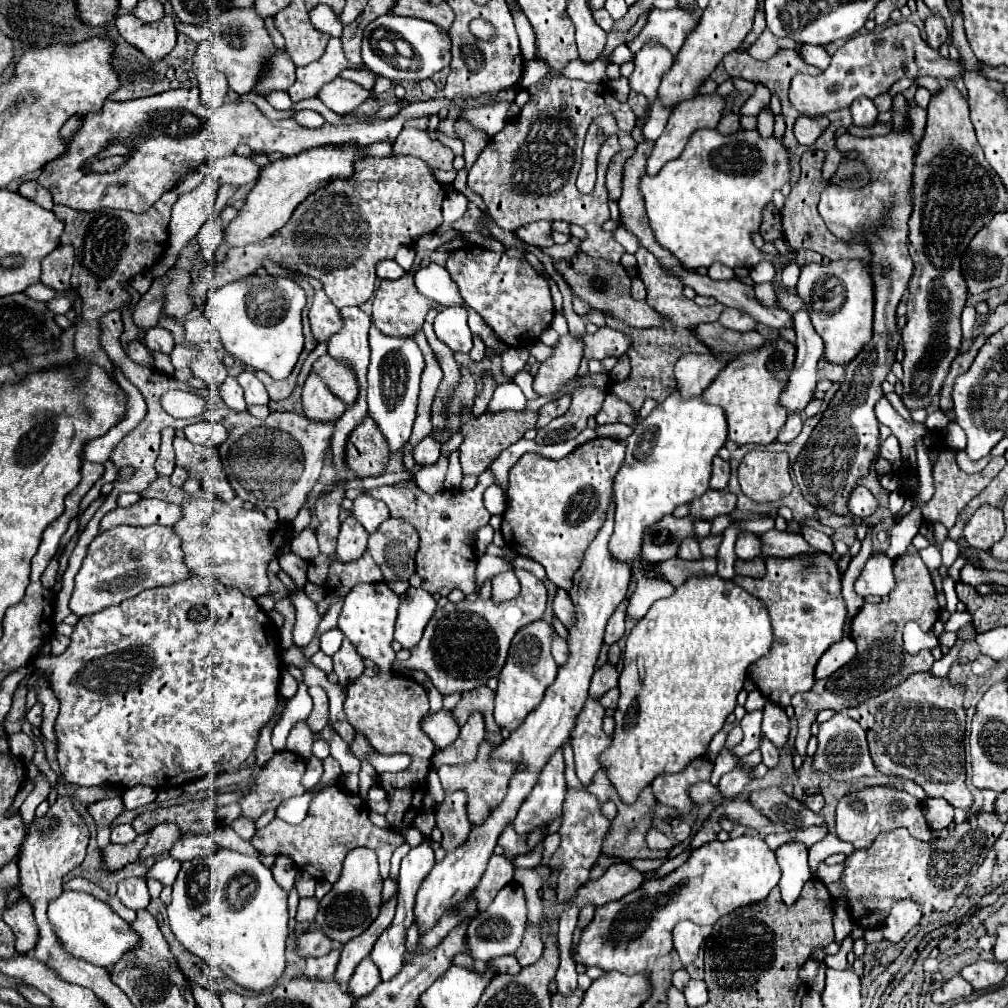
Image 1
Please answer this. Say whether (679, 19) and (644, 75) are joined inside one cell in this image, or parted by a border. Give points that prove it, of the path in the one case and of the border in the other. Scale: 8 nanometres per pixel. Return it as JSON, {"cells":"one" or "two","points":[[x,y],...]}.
{"cells":"two","points":[[634,55],[647,42],[650,41],[657,41],[661,44],[666,45],[666,47],[671,51],[671,54],[674,55]]}

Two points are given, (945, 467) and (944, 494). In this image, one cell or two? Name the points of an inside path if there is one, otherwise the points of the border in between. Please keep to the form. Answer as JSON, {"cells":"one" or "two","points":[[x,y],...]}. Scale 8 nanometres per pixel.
{"cells":"one","points":[[948,480]]}

